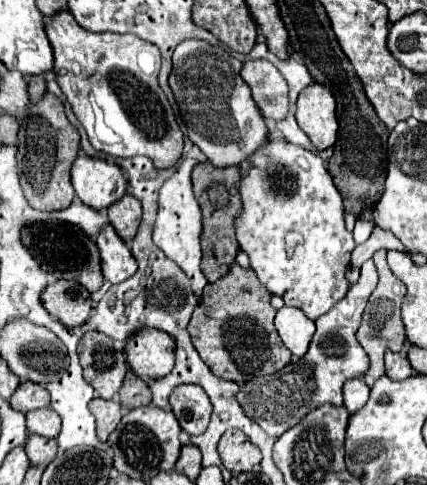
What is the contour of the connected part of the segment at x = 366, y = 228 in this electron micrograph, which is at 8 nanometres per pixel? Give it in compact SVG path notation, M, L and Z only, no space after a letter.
M358 219L352 231L355 243L361 244L367 241L375 226L376 224L373 219L369 221Z

